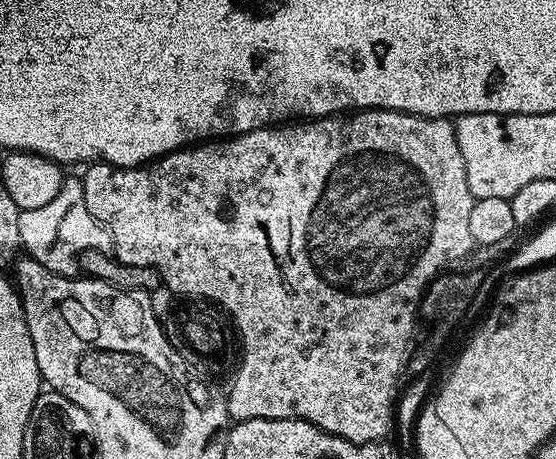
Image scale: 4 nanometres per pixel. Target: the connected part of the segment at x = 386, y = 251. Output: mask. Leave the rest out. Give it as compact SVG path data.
M358 110L328 118L293 120L288 124L278 124L263 130L252 130L246 134L220 140L205 140L200 144L190 144L184 150L175 150L172 154L163 154L160 158L143 166L112 166L106 162L95 162L86 165L84 170L85 174L80 175L80 180L83 184L83 200L87 200L87 212L91 212L91 216L95 216L98 224L104 226L105 231L111 235L113 239L111 253L118 262L132 266L155 268L161 274L162 283L166 288L172 290L174 295L190 294L193 298L210 298L211 301L218 302L226 310L224 313L231 319L232 325L239 335L239 365L232 375L232 377L234 376L233 387L227 390L227 414L230 414L230 419L233 422L259 420L260 418L298 418L315 424L323 432L334 434L343 440L351 440L352 442L380 442L390 437L388 435L389 429L394 429L395 426L395 407L399 401L399 387L402 385L401 373L406 373L409 355L415 346L413 329L419 326L421 298L438 274L456 267L458 265L456 262L460 258L461 261L468 259L470 251L475 246L471 240L471 232L467 229L471 224L471 208L475 199L471 188L467 188L467 168L463 168L463 152L459 152L457 128L450 119L420 118L418 114L404 114L398 110Z

